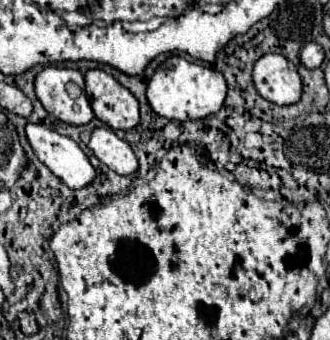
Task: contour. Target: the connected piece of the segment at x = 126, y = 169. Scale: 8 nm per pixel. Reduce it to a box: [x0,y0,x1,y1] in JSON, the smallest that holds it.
[88,128,138,176]

